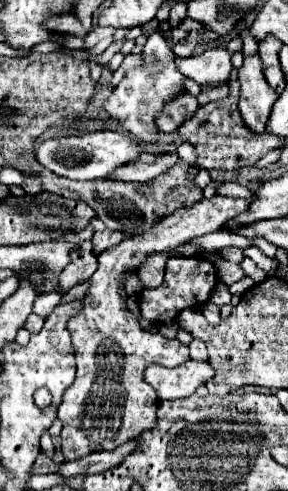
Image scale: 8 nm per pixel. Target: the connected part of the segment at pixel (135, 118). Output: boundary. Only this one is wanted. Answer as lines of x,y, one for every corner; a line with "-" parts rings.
150,35
142,53
146,55
146,63
142,67
130,69
126,73
126,77
118,83
118,87
112,91
112,95
104,101
104,109
112,119
120,121
122,127
126,131
130,131
136,139
158,141
158,137
156,137
158,127
154,125
154,119
166,99
170,99
174,93
184,91
184,83
182,83
182,73
178,73
174,61
172,61
174,53
170,51
164,35

